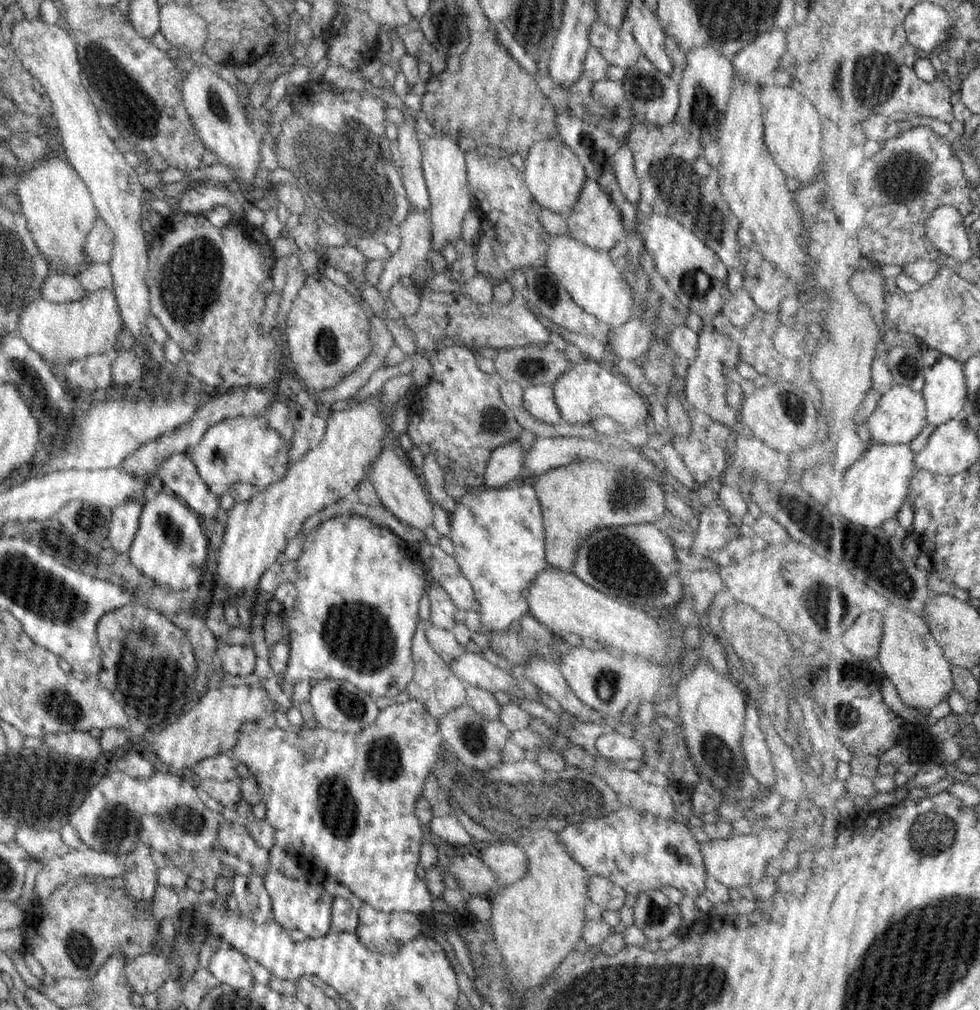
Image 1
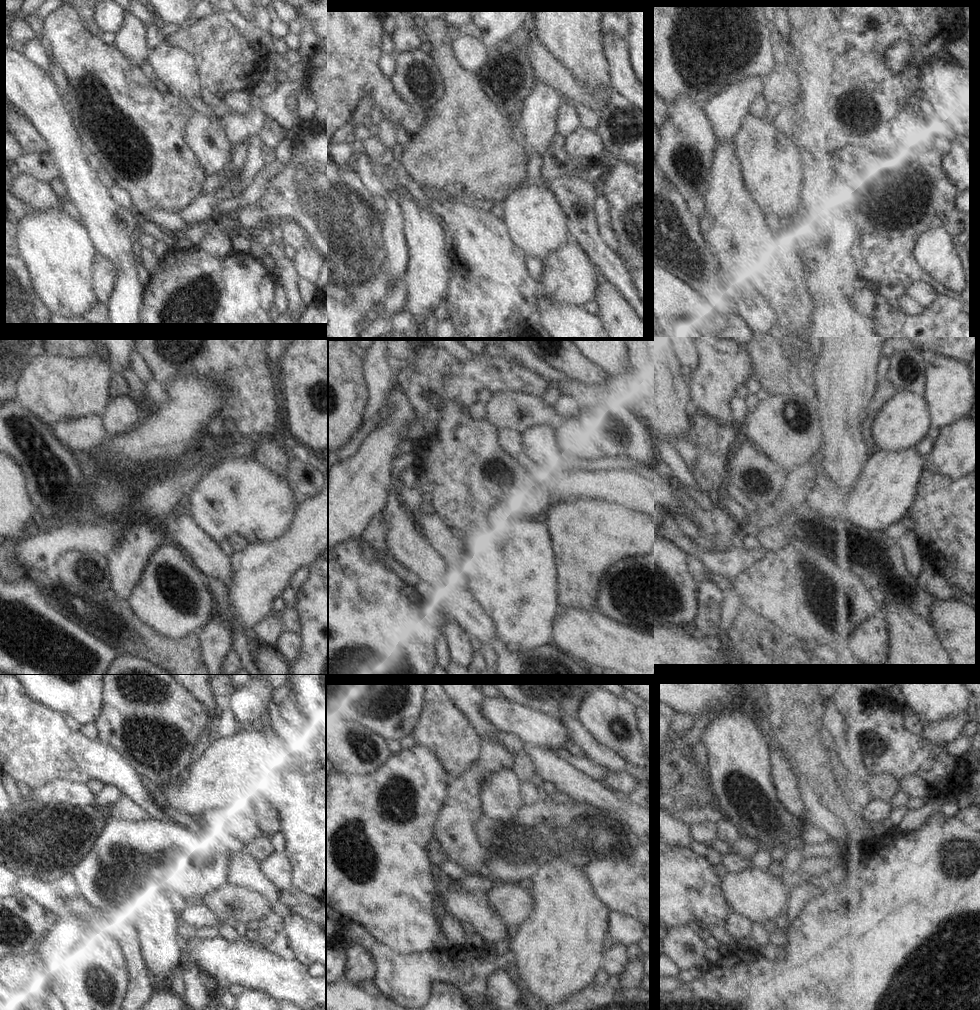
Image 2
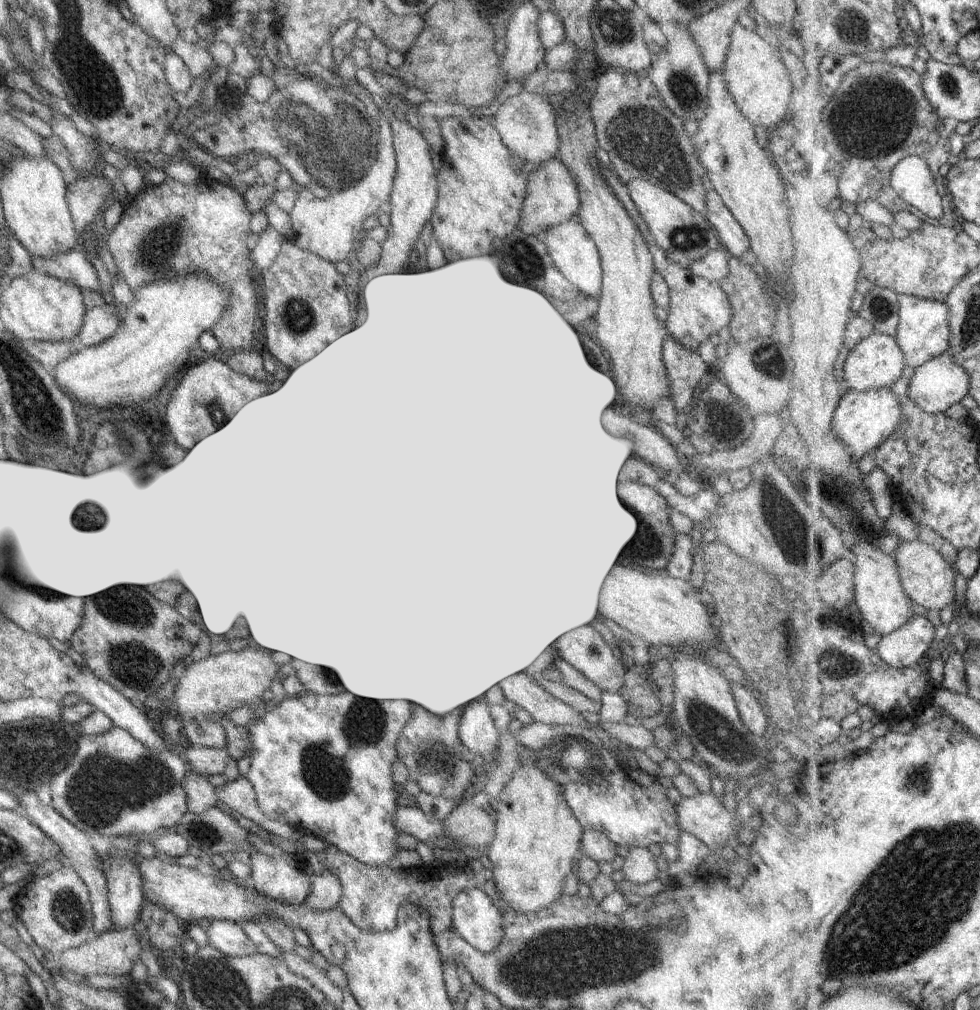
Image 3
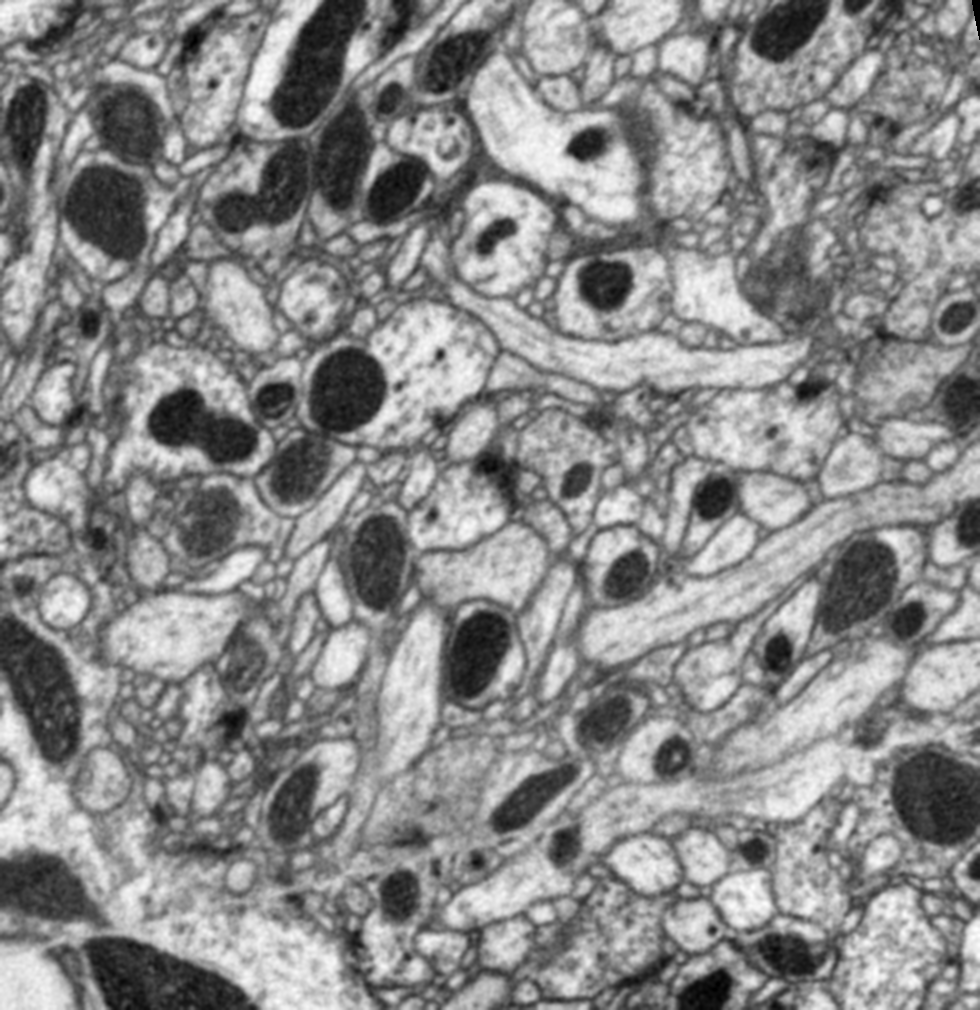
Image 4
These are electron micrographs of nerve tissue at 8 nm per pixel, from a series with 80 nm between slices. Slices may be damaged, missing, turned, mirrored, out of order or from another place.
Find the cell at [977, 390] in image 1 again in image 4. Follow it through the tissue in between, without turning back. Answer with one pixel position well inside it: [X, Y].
[798, 952]

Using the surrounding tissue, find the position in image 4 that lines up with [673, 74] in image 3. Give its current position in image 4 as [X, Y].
[933, 593]

